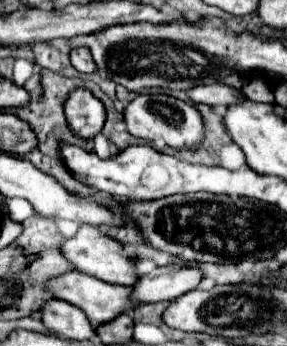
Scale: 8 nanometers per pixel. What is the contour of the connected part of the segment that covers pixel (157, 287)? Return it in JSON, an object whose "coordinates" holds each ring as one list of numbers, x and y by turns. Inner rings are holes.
{"coordinates":[[168,264,162,268,154,268,152,274,146,274,138,280,138,284,132,290,132,300,140,304,174,300,194,290,202,278,204,274,196,266]]}

